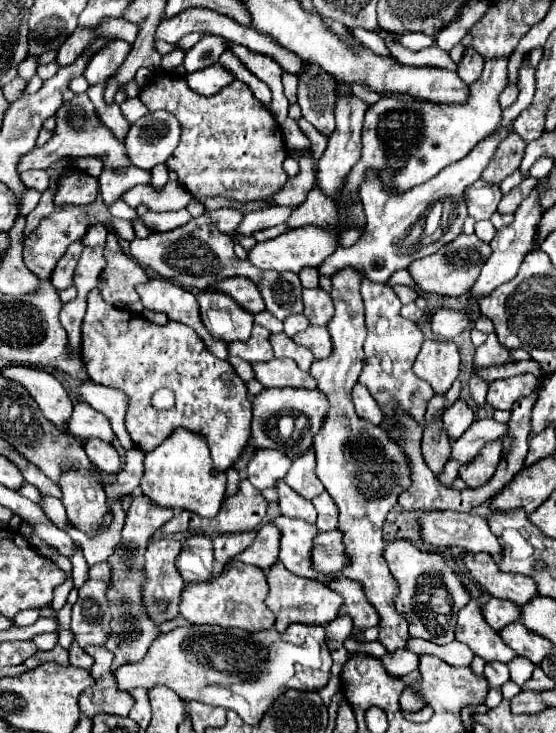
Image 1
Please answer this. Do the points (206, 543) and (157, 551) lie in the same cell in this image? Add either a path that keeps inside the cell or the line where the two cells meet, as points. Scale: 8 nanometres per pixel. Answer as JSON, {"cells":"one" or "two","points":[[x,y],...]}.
{"cells":"two","points":[[183,543],[175,565],[186,586]]}

